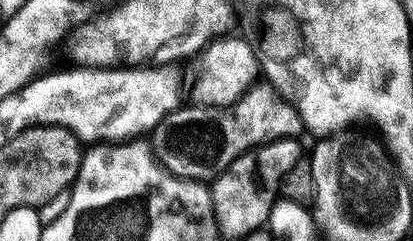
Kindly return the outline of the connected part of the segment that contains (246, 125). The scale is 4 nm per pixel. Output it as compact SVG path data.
M267 81L253 83L251 89L223 113L210 113L209 108L199 105L187 106L173 111L154 135L154 151L161 164L185 178L215 180L242 153L276 139L291 139L305 130L297 104L285 99Z

